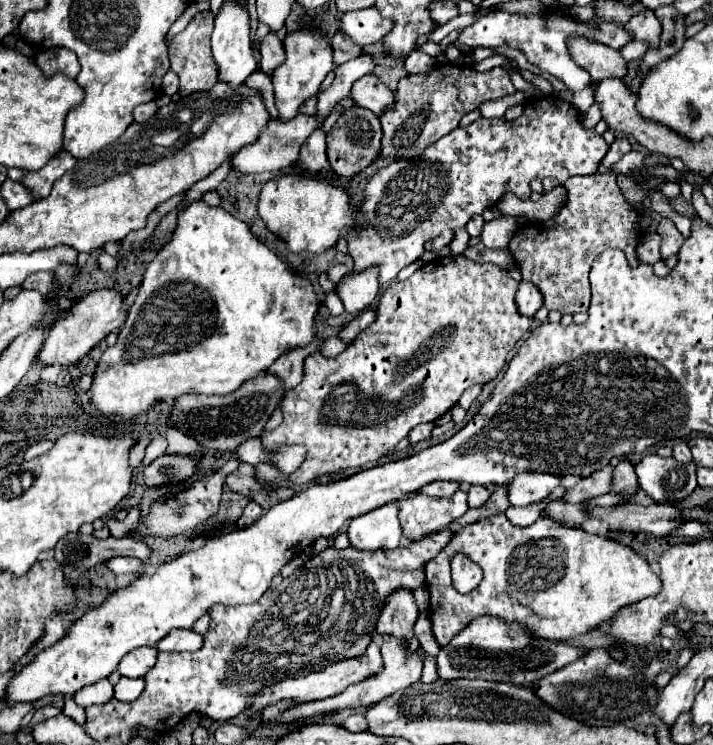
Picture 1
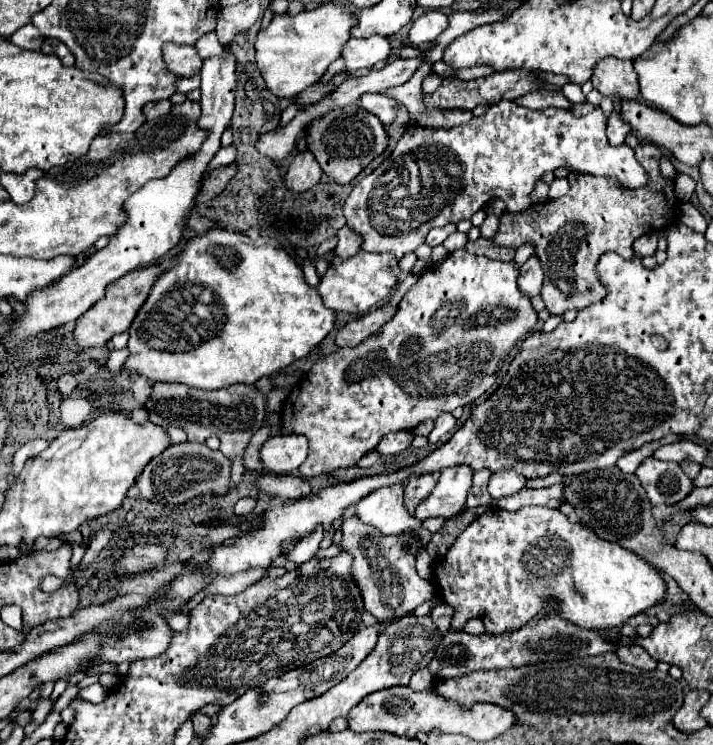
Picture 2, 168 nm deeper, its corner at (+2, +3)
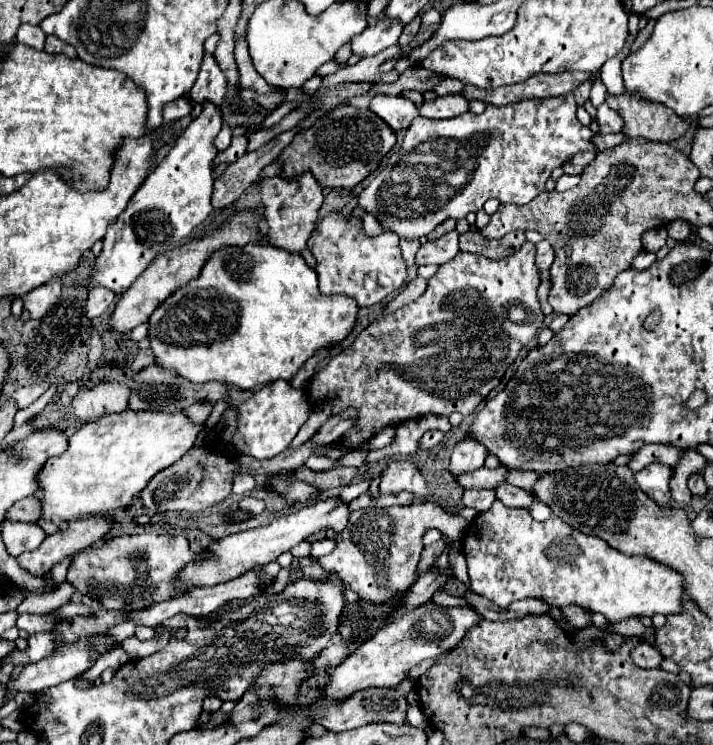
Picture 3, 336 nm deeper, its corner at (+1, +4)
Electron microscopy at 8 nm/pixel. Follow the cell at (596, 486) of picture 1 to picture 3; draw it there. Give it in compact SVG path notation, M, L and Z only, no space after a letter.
M499 484L497 488L495 488L495 494L497 494L497 498L507 506L507 508L529 508L533 502L535 502L535 498L533 498L533 494L531 492L525 492L525 490L521 490L521 488L517 488L517 486L511 486L511 484Z

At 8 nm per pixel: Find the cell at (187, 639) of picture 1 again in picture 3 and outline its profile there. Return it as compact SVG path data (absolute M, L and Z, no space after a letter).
M101 634L101 636L93 636L93 638L89 638L89 640L79 640L79 642L73 642L73 644L67 644L67 646L61 646L61 648L57 648L51 656L47 656L47 658L35 662L35 664L27 664L17 678L11 678L11 680L7 682L7 688L9 688L9 692L13 692L13 690L17 690L17 692L19 692L19 690L41 692L41 690L47 690L47 688L51 688L51 686L57 686L57 684L61 684L61 682L65 682L65 680L73 680L73 678L77 678L79 674L83 674L87 668L93 666L93 660L91 660L91 652L93 652L93 650L95 650L97 656L101 658L101 656L105 656L107 652L111 652L115 646L117 646L117 642L115 642L115 638L109 636L109 634Z

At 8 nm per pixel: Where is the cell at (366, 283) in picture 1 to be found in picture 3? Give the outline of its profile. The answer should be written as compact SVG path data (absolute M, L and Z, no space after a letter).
M329 214L319 222L307 246L317 258L315 272L319 290L327 296L343 294L357 300L359 306L373 306L405 284L407 266L399 252L399 238L395 234L379 234L375 238L369 238L361 230L361 220Z

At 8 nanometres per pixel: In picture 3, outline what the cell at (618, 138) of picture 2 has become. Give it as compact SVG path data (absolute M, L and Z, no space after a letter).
M605 102L597 106L597 122L599 122L599 134L611 134L611 132L621 132L623 120L617 116L613 108L609 108Z

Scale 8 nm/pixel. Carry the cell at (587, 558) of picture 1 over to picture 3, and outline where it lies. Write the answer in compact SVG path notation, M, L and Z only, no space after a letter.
M499 500L487 510L475 516L467 536L463 538L463 554L469 566L471 590L481 592L487 600L495 602L499 608L507 608L511 602L533 596L551 600L553 606L577 604L589 612L603 614L611 624L635 618L635 616L653 616L653 614L677 614L681 612L681 594L683 582L681 574L665 568L659 562L653 562L645 556L627 556L609 548L605 540L597 536L585 536L575 528L569 528L561 518L549 518L537 522L529 512L519 508L507 508Z

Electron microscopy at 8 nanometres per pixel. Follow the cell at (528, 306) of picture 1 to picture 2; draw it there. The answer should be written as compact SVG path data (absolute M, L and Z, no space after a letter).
M532 255L532 257L520 267L520 277L518 277L520 291L522 291L522 293L528 293L530 297L540 295L542 279L544 279L544 271L542 271L540 259L538 259L536 255Z

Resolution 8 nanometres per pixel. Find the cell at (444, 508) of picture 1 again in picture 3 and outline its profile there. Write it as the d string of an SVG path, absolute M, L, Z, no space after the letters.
M467 438L461 440L451 454L451 462L449 462L451 478L457 480L457 476L461 474L481 468L485 458L487 458L487 450L483 444L477 444L475 440L467 440Z

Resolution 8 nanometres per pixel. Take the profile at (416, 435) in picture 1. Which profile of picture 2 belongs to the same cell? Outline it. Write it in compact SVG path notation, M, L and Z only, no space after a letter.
M412 431L390 433L390 435L386 435L386 437L376 445L376 451L378 451L380 455L384 455L384 457L388 457L388 455L396 455L396 453L408 449L410 443L412 443L412 439L414 439Z

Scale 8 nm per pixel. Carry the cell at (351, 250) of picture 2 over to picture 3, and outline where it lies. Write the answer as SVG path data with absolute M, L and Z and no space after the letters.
M369 214L361 220L361 226L363 226L363 230L365 230L365 234L367 234L367 236L377 236L377 234L381 234L381 232L383 232L381 224L379 224L373 216L369 216Z

